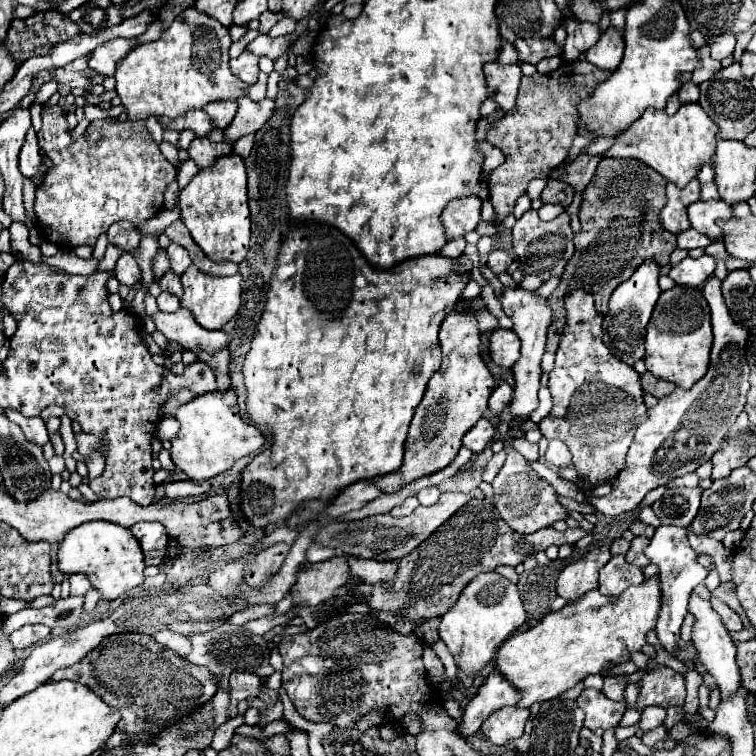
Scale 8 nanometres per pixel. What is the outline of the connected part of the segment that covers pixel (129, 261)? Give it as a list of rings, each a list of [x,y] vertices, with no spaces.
[[[123,253],[119,257],[117,267],[115,267],[115,277],[119,283],[123,283],[127,287],[133,287],[137,281],[141,281],[141,269],[129,253]]]

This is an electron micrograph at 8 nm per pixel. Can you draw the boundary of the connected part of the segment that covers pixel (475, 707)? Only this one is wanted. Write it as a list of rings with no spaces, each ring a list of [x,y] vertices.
[[[493,671],[485,679],[485,683],[477,691],[477,695],[467,703],[459,733],[463,737],[473,735],[475,731],[479,731],[481,723],[493,711],[507,707],[507,705],[515,705],[519,701],[519,697],[521,697],[521,691],[515,689],[515,685],[511,685],[511,681],[507,681],[507,677],[503,677],[503,673]]]

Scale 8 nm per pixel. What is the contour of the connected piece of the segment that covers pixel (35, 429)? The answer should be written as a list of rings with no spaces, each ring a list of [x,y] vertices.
[[[7,409],[5,415],[7,415],[9,421],[13,421],[13,423],[17,423],[21,427],[21,431],[23,431],[23,435],[25,435],[27,441],[31,441],[35,445],[41,445],[41,447],[49,441],[49,433],[47,433],[45,421],[41,417],[27,419],[21,413],[17,413],[15,409]]]

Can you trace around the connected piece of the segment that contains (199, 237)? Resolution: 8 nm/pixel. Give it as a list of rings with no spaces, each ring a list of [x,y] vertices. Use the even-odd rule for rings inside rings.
[[[237,153],[219,157],[211,167],[201,169],[191,183],[179,193],[181,221],[189,229],[193,241],[213,261],[241,263],[249,249],[251,219],[247,207],[247,175],[243,159]]]

